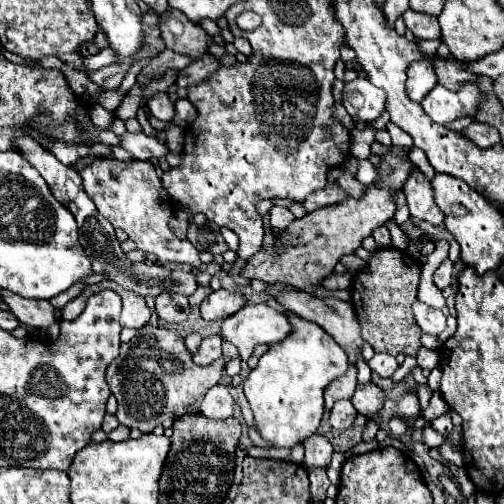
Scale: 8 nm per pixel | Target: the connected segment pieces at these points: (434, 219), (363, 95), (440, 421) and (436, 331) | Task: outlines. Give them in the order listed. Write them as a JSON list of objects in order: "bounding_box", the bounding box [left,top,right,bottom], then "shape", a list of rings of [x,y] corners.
[{"bounding_box":[402,169,444,225],"shape":[[[414,169],[410,173],[410,177],[406,179],[402,191],[406,195],[406,203],[408,203],[408,209],[410,209],[412,217],[424,219],[424,221],[428,221],[432,225],[440,225],[444,221],[442,211],[434,203],[432,185],[430,185],[430,181],[424,177],[424,173],[420,169]]]},{"bounding_box":[342,77,386,121],"shape":[[[358,77],[344,85],[342,101],[354,121],[374,121],[386,109],[386,93],[368,79]]]},{"bounding_box":[432,413,454,437],"shape":[[[444,413],[444,415],[436,417],[436,419],[432,421],[432,427],[434,427],[438,433],[442,433],[444,437],[448,437],[448,435],[452,433],[452,429],[454,429],[454,425],[452,425],[452,421],[450,421],[450,415],[448,415],[448,413]]]},{"bounding_box":[412,299,446,335],"shape":[[[420,299],[412,305],[412,313],[416,317],[416,323],[420,329],[428,335],[440,335],[446,329],[446,315],[440,309],[434,309]]]}]

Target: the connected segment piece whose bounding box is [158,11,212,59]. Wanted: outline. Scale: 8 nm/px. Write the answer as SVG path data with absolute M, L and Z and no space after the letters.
M178 11L178 19L184 23L184 33L180 37L172 35L166 27L164 27L164 17L160 17L160 33L162 33L162 41L168 49L176 51L176 53L184 53L184 55L190 55L192 59L200 57L202 53L206 53L206 47L208 43L212 41L210 35L206 35L206 31L198 25L198 23L192 23L186 15L182 15Z

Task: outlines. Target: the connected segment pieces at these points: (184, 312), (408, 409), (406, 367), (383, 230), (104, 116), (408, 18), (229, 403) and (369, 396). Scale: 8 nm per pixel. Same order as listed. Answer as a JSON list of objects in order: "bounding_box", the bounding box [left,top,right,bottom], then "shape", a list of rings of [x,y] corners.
[{"bounding_box":[156,295,188,323],"shape":[[[158,295],[156,313],[168,323],[182,323],[188,317],[188,297],[186,295]]]},{"bounding_box":[396,393,422,417],"shape":[[[404,393],[400,397],[396,397],[396,415],[398,417],[420,417],[422,409],[420,409],[420,401],[414,393]]]},{"bounding_box":[391,356,416,382],"shape":[[[407,356],[404,362],[399,366],[398,370],[392,375],[391,379],[395,382],[403,380],[416,366],[415,357]]]},{"bounding_box":[372,225,392,249],"shape":[[[386,225],[378,227],[378,229],[372,233],[372,237],[376,239],[376,245],[378,245],[380,249],[392,247],[392,241],[390,241],[390,231],[388,231],[388,227],[386,227]]]},{"bounding_box":[89,104,114,130],"shape":[[[95,104],[91,109],[89,113],[94,125],[100,127],[100,129],[109,130],[114,119],[114,114],[108,112],[99,104]]]},{"bounding_box":[402,9,440,39],"shape":[[[408,9],[402,17],[406,27],[414,33],[416,39],[440,39],[440,25],[436,17],[422,15],[414,9]]]},{"bounding_box":[200,385,234,419],"shape":[[[216,385],[206,393],[200,413],[210,419],[226,419],[232,415],[232,407],[234,407],[234,399],[228,393],[228,389],[224,385]]]},{"bounding_box":[352,383,384,419],"shape":[[[366,383],[366,385],[356,389],[356,393],[352,397],[352,405],[356,407],[358,413],[362,413],[362,415],[366,415],[370,419],[384,405],[384,391],[374,383]]]}]

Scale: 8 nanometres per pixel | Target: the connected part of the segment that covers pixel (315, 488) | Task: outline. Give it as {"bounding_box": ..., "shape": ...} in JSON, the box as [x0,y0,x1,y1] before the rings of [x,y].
{"bounding_box":[308,467,330,501],"shape":[[[314,467],[308,471],[310,475],[310,491],[312,491],[312,497],[318,499],[318,501],[324,501],[326,499],[326,489],[330,485],[328,477],[326,477],[326,469],[324,467]]]}

